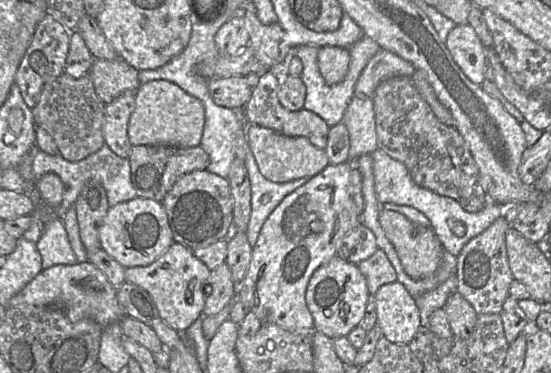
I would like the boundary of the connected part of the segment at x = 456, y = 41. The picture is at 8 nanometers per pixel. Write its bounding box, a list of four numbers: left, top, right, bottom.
[445,23,487,85]

